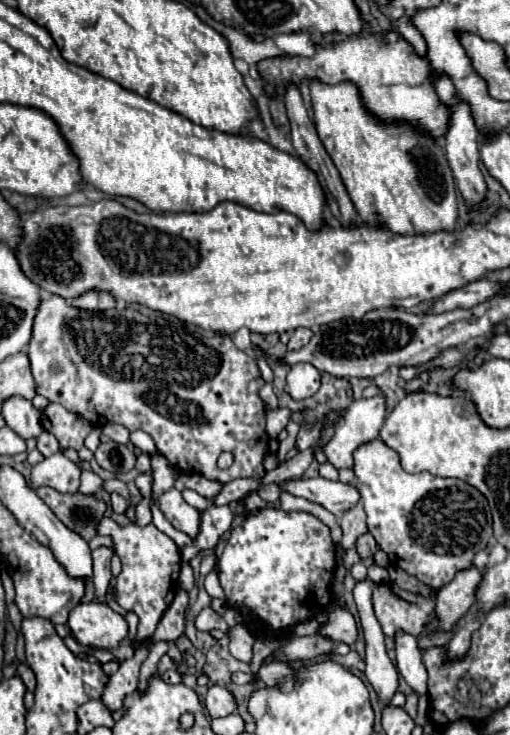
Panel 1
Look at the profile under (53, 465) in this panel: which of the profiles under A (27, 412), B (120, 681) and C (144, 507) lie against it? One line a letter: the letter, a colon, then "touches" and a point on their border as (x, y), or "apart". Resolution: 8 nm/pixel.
A: apart
B: apart
C: apart

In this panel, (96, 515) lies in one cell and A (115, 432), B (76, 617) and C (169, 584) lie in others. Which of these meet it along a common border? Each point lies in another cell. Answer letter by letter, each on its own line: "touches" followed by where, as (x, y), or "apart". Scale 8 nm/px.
A: apart
B: apart
C: touches (98, 525)

